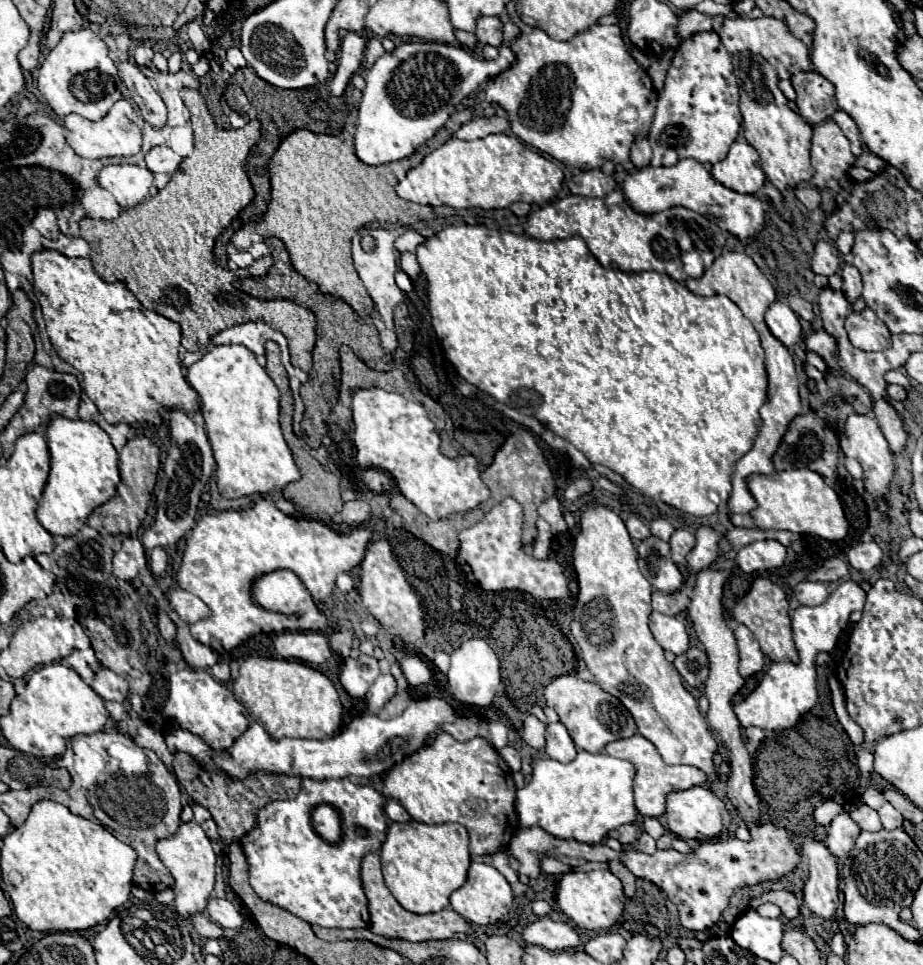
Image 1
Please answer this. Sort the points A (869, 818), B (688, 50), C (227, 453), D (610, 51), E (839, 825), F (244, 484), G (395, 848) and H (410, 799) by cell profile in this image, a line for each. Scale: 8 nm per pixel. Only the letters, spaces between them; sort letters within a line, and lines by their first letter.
A
B
C F
D
E
G
H

